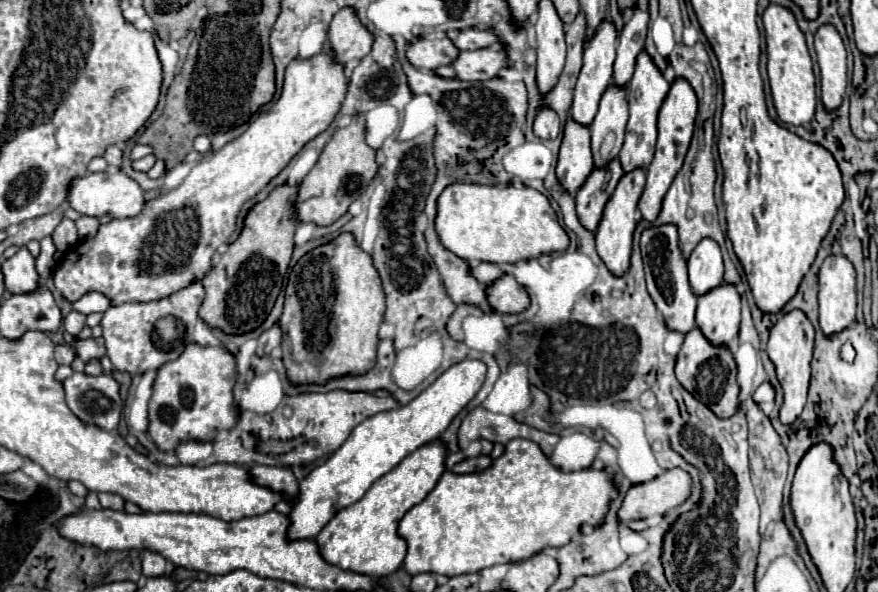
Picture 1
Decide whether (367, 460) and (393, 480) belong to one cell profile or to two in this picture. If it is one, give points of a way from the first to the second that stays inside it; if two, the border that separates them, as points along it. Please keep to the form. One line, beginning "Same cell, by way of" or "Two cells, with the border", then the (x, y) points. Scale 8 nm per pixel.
Two cells, with the border (342, 510), (362, 499), (366, 491), (382, 475), (386, 475), (388, 471), (394, 469), (406, 455), (413, 453), (418, 447), (432, 442)

